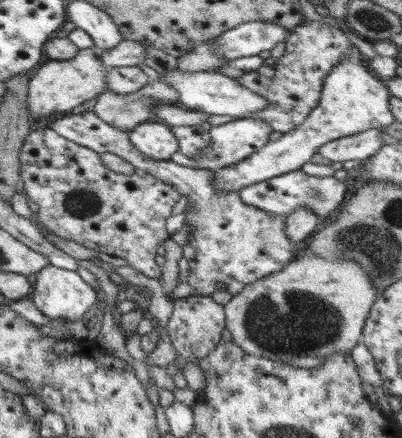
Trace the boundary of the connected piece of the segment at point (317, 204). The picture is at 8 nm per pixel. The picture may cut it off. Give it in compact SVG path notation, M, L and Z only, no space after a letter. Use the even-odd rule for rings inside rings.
M297 170L242 187L237 193L246 205L266 210L266 212L286 217L294 208L304 206L304 208L316 212L321 221L326 221L334 213L334 209L338 209L342 205L346 187L344 181L339 181L333 176L312 177L312 175L306 175L303 171Z

